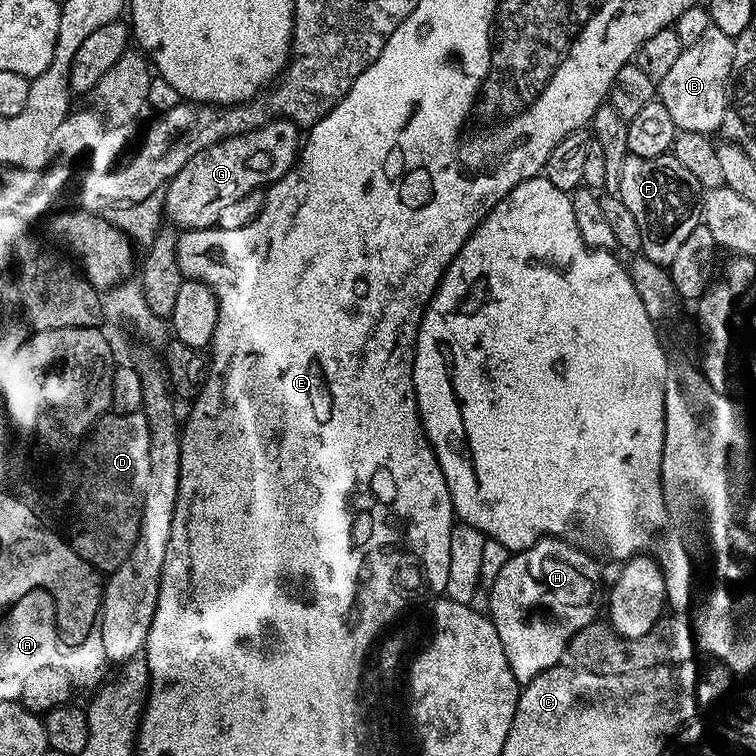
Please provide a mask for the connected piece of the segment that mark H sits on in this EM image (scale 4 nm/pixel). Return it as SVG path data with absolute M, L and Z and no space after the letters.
M546 536L543 540L534 542L534 546L512 554L506 564L502 566L502 570L498 572L498 576L494 578L490 587L487 589L489 590L488 609L486 609L487 615L491 617L493 626L497 628L498 638L500 638L502 642L502 650L508 653L509 668L520 682L533 680L538 674L542 674L546 670L550 670L561 663L561 661L565 659L568 644L574 638L574 634L597 619L596 587L600 584L600 568L592 560L595 559L593 559L589 553L585 552L584 549L577 548L573 541L557 538L555 536Z

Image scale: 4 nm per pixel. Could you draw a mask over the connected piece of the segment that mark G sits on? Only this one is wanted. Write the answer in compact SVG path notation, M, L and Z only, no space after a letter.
M282 119L271 120L261 128L206 146L206 150L194 154L194 158L190 158L164 188L165 217L169 221L172 219L180 230L215 226L218 213L226 205L242 198L242 194L250 194L282 179L296 163L301 144L297 125Z

